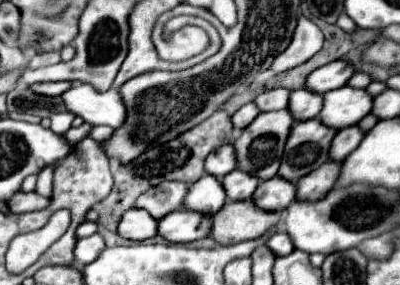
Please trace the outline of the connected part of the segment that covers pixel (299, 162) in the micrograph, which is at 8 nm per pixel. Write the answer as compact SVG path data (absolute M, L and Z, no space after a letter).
M307 119L293 125L279 167L279 177L297 181L329 161L329 147L337 129L325 127L319 119Z

